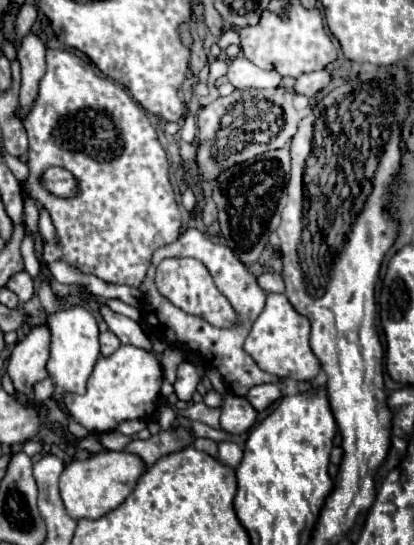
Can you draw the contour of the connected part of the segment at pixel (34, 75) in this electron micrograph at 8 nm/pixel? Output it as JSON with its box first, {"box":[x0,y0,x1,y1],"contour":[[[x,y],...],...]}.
{"box":[18,34,46,118],"contour":[[[26,34],[18,50],[18,60],[22,66],[22,86],[20,86],[20,118],[28,114],[32,102],[38,94],[38,82],[46,72],[44,64],[46,46],[36,34]]]}

